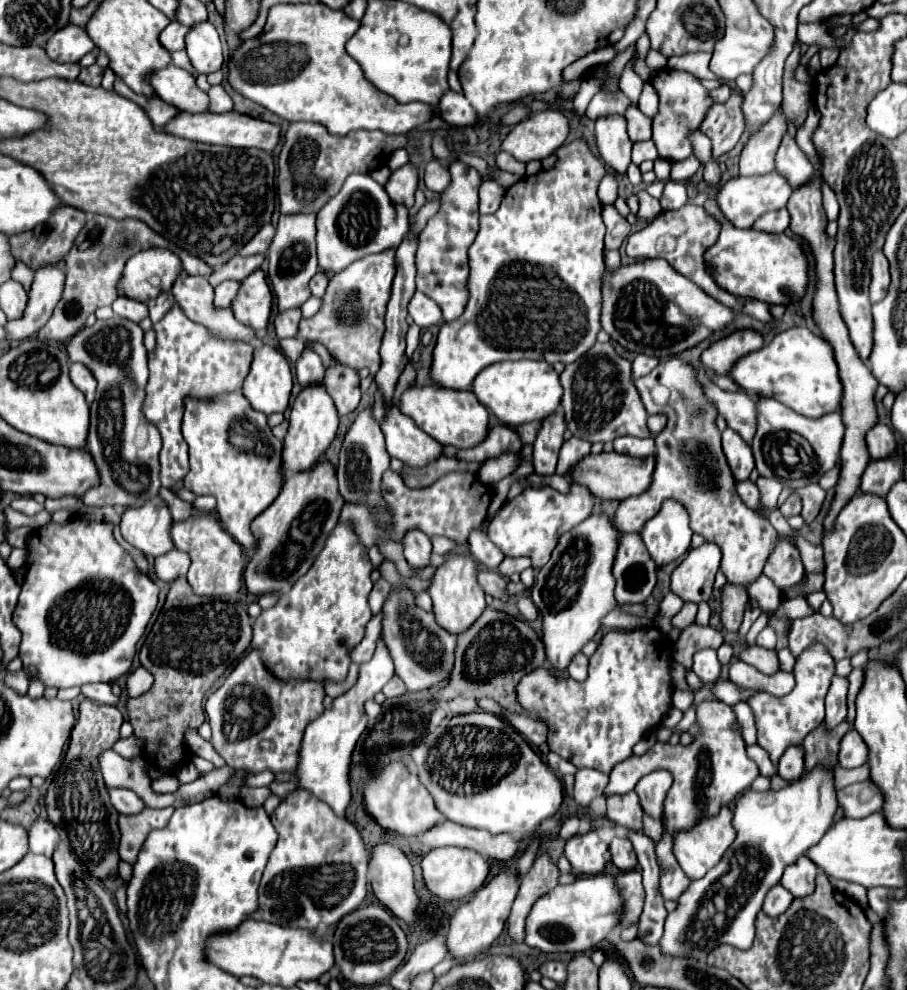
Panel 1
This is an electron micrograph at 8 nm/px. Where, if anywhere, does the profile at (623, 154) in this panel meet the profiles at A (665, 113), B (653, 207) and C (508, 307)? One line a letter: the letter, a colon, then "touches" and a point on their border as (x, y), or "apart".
A: apart
B: apart
C: touches (603, 162)

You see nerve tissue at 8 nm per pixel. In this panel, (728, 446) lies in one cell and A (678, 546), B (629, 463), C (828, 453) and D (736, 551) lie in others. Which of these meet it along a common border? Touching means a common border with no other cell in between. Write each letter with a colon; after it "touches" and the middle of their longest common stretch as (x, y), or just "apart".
A: apart
B: apart
C: touches (752, 455)
D: touches (726, 459)

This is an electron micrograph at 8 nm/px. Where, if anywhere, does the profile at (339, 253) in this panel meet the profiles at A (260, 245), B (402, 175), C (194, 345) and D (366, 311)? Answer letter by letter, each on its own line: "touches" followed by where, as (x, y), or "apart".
A: apart
B: touches (391, 199)
C: apart
D: touches (363, 257)

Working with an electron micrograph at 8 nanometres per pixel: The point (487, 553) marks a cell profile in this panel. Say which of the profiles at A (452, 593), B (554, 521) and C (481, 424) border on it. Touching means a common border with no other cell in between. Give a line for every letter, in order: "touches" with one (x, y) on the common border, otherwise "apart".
A: touches (474, 559)
B: touches (495, 544)
C: apart

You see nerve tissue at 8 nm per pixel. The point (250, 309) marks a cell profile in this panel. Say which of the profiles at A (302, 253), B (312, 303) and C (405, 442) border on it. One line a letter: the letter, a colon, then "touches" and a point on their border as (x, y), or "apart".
A: touches (268, 283)
B: apart
C: apart

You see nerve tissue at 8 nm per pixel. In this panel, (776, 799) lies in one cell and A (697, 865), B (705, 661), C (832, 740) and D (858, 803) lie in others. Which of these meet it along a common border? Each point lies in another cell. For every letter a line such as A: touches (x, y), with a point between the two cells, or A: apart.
A: touches (726, 849)
B: apart
C: touches (820, 765)
D: touches (836, 797)

